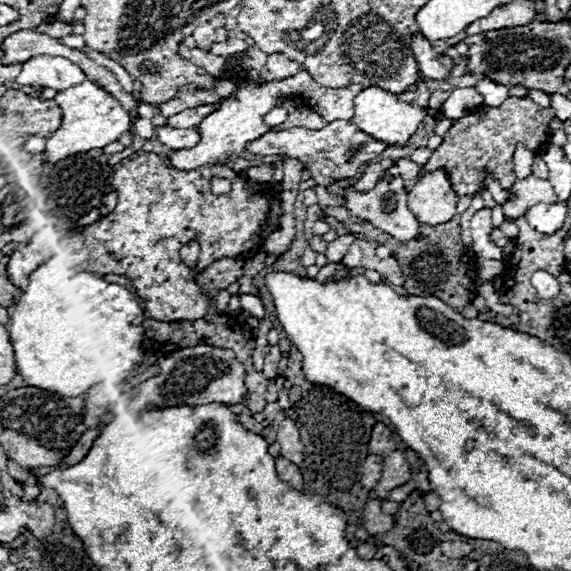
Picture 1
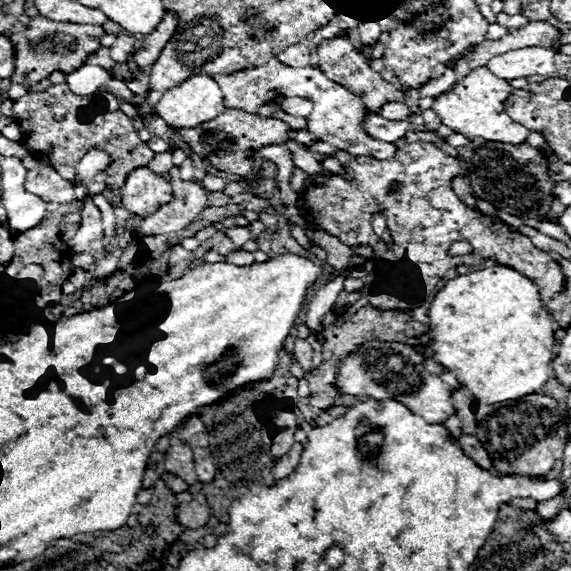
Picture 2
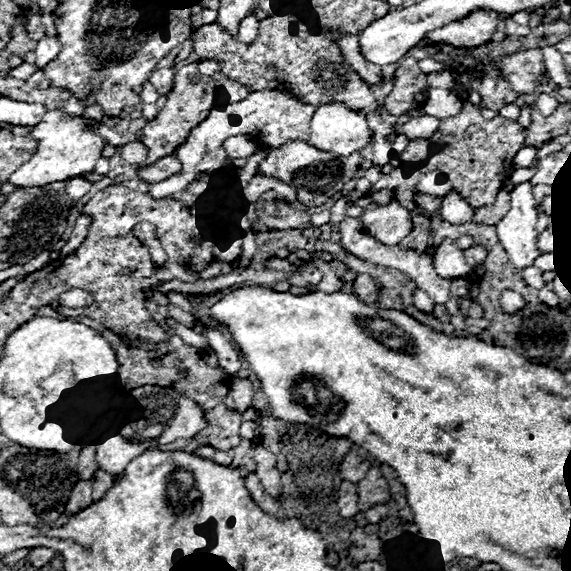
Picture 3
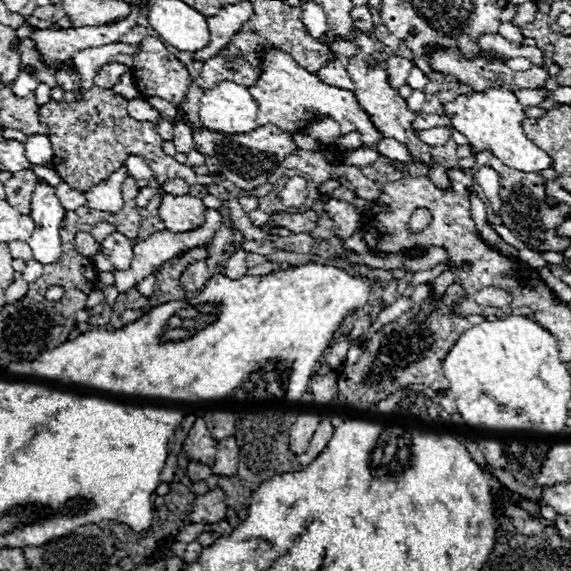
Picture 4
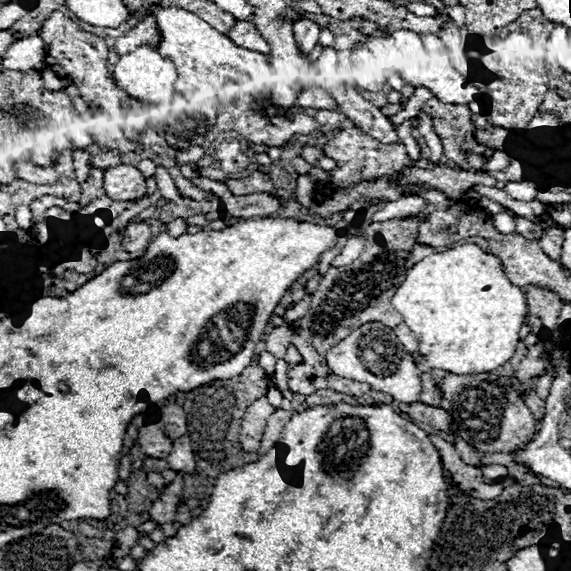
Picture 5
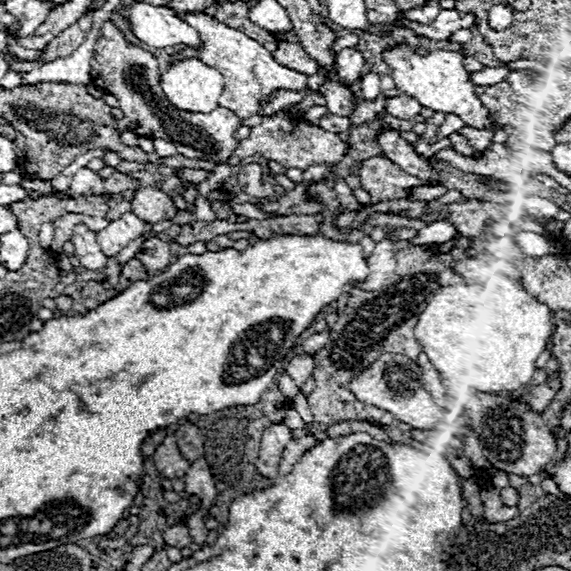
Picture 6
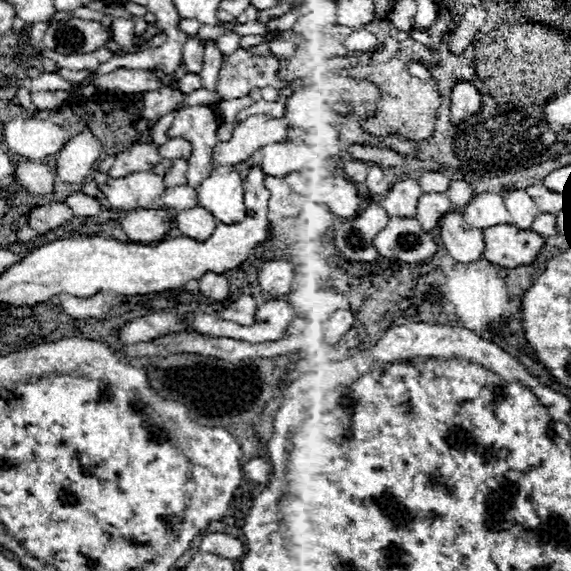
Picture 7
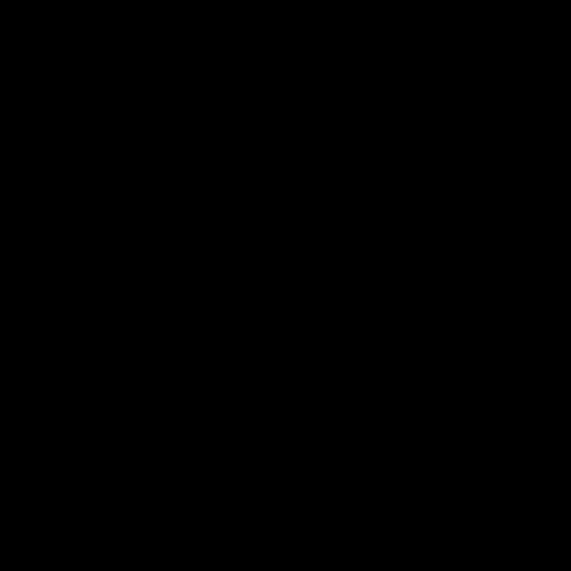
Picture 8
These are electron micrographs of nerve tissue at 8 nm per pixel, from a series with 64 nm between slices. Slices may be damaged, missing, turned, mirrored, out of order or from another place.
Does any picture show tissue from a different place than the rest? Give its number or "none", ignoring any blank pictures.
7

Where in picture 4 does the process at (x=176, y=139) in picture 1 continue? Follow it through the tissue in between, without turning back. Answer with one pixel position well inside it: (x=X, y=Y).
(x=393, y=150)

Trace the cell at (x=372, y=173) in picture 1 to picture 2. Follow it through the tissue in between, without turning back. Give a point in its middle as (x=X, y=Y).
(x=212, y=183)

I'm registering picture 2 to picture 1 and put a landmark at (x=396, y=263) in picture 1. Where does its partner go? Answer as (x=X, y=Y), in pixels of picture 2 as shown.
(x=179, y=255)

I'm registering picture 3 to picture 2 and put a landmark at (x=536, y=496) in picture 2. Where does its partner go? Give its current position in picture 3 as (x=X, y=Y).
(x=17, y=547)

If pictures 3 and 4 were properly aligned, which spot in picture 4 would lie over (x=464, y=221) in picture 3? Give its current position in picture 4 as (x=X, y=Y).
(x=103, y=208)

